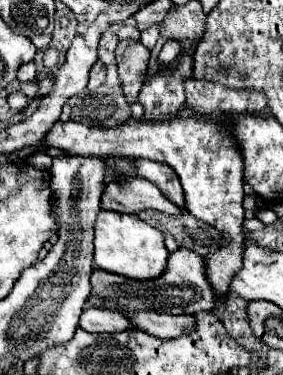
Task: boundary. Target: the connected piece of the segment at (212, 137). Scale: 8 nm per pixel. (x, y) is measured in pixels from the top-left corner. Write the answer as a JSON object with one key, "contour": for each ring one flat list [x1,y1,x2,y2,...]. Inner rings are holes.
{"contour":[[215,113,213,119,187,117,187,119,169,119,169,121,127,121,113,129,91,129,81,123,61,123,57,121,45,137,49,147,73,153,73,155,91,155,91,157,131,157,131,159,151,159,167,163,175,169,185,189,185,209,205,221,207,225,219,229,221,233,221,251,205,255,207,279,219,299,227,297,231,277,243,267,243,159,239,147,235,145,233,135,229,133,227,119,221,119,221,113]]}

